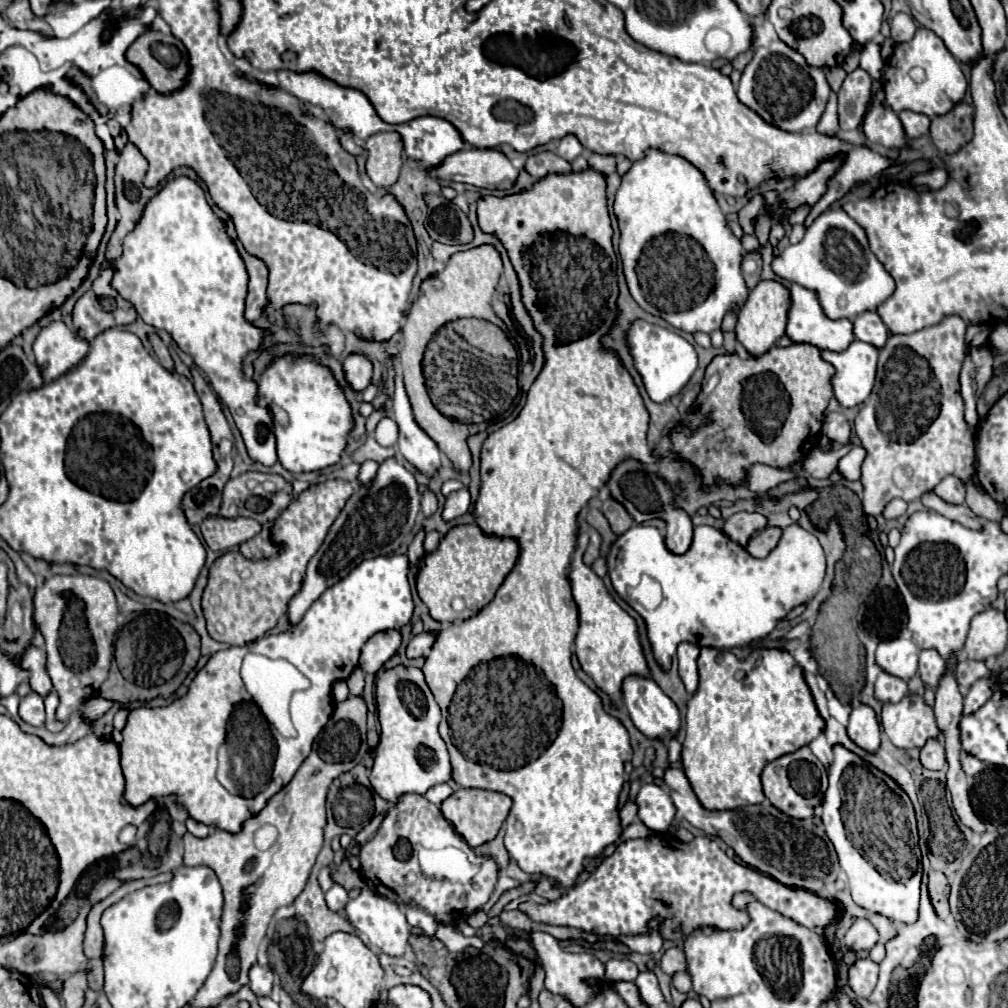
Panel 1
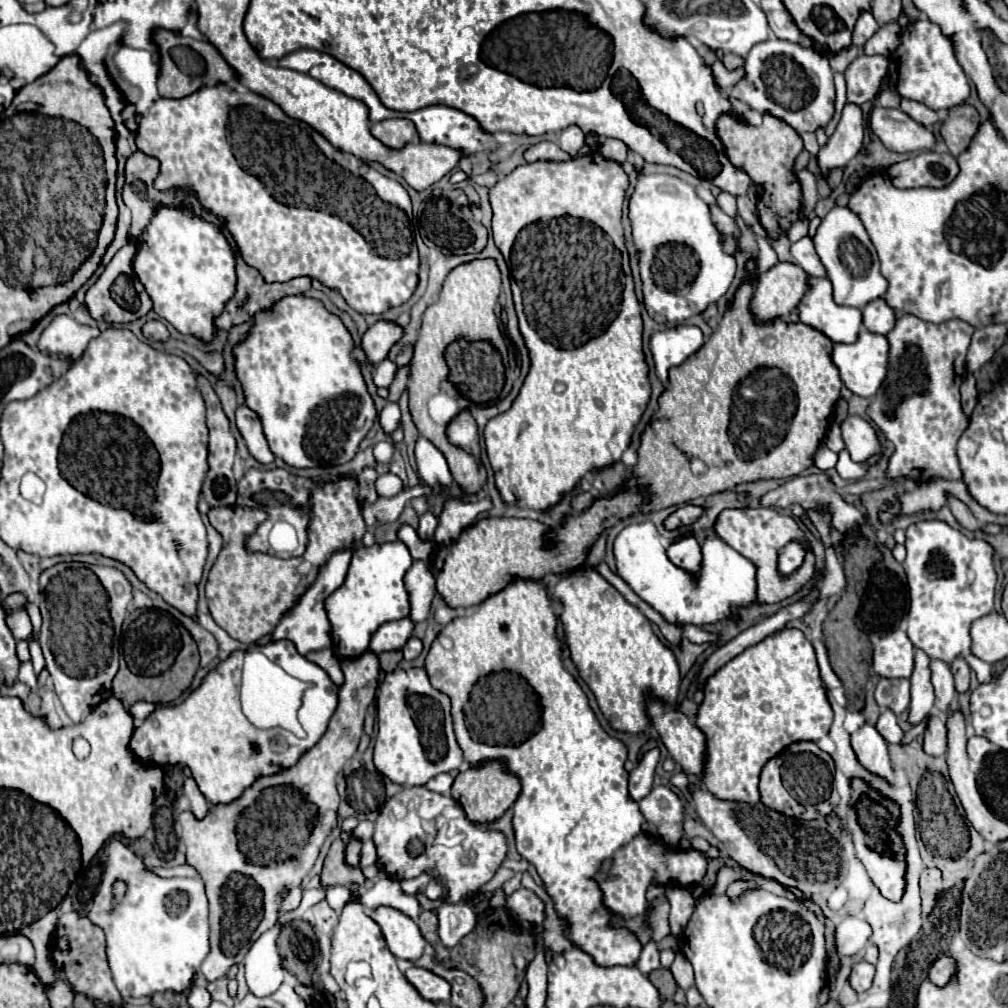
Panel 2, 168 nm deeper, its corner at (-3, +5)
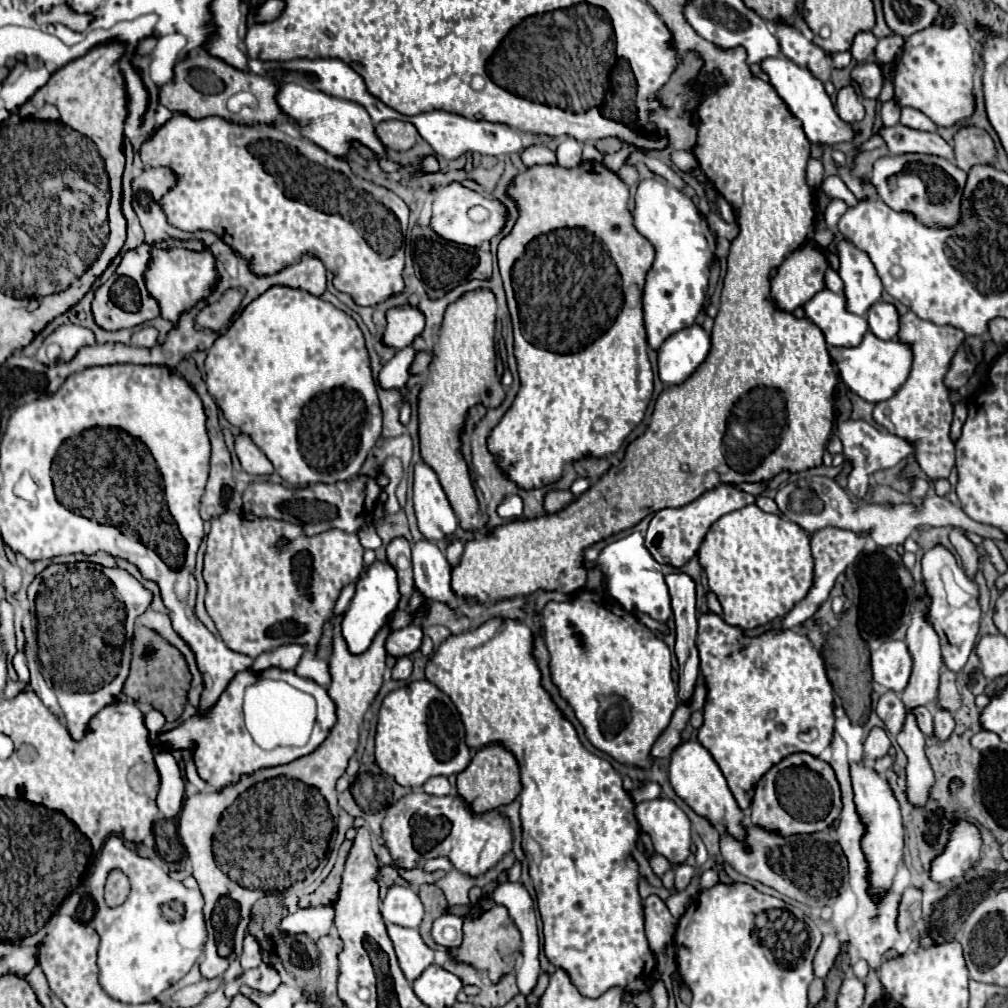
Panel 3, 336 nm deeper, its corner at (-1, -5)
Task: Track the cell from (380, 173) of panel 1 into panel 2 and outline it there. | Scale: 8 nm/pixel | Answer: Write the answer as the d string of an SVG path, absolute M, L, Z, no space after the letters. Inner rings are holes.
M391 118L371 124L371 134L389 148L403 148L417 134L415 124L407 118Z

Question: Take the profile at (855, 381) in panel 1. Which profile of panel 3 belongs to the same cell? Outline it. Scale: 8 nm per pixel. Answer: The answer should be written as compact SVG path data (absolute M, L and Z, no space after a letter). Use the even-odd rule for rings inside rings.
M867 332L863 342L855 348L829 348L829 354L839 368L841 380L865 402L877 404L883 400L889 400L907 380L909 366L911 366L911 354L909 346L897 340L881 340L875 334Z

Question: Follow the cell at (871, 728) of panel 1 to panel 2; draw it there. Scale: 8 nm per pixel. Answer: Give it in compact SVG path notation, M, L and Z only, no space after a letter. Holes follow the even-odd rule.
M869 724L861 726L861 730L851 736L851 746L859 764L865 770L893 784L893 768L889 762L887 744L883 736L875 730L875 726L869 726Z

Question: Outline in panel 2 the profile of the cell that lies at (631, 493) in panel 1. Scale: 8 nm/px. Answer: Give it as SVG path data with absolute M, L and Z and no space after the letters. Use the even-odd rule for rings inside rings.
M687 536L667 548L667 558L677 568L687 568L687 572L695 572L695 568L699 568L699 560L701 560L701 546L697 544L697 540L693 536Z

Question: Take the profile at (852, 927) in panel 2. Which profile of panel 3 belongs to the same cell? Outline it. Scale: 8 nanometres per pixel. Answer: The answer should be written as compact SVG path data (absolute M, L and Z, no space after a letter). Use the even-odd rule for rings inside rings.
M825 936L819 950L817 950L817 958L813 962L813 968L815 968L815 976L819 978L825 978L829 974L829 970L833 968L839 952L841 952L843 944L837 936Z

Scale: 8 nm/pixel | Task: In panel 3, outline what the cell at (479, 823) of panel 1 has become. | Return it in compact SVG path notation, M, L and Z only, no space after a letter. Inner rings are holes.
M497 744L481 748L473 756L469 766L457 776L457 792L475 814L485 814L503 804L511 804L517 798L519 790L521 790L521 780L519 780L517 760L513 758L513 754L509 754L505 748Z

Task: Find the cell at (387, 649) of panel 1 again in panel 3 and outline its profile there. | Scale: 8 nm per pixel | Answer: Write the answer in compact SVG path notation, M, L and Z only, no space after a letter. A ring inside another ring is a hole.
M409 624L401 630L391 630L387 636L387 642L385 642L387 654L391 654L395 658L409 656L411 652L415 652L421 646L421 638L423 638L423 632L417 624Z

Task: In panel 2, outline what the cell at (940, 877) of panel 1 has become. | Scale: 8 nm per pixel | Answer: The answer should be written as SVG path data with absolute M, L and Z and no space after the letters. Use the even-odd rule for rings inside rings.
M937 868L923 870L919 876L919 886L921 886L921 912L923 916L929 916L931 910L935 908L937 894L943 890L941 872Z

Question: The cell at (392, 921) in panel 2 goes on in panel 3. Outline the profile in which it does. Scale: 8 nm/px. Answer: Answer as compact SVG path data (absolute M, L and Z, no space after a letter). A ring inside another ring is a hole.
M387 924L387 932L405 978L413 982L433 962L433 950L427 948L417 930L409 930L397 924Z

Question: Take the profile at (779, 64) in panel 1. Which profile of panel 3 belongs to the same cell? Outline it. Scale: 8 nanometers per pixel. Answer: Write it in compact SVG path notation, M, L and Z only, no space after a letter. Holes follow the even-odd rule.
M783 54L773 56L773 58L765 58L761 62L761 70L769 76L769 84L775 88L775 92L781 96L781 100L787 104L789 112L793 114L793 118L797 118L803 126L803 132L807 136L809 142L813 144L829 144L835 146L839 142L851 142L853 138L853 130L849 124L845 124L833 104L829 94L825 92L825 86L819 78L815 78L807 68L795 64L793 60L785 58Z

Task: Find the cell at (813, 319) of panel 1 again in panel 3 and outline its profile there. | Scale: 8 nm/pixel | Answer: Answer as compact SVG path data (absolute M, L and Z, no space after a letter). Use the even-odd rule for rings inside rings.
M831 290L817 292L805 306L805 318L817 324L829 346L837 348L853 348L859 346L869 326L863 316L849 314L845 310L845 298Z

